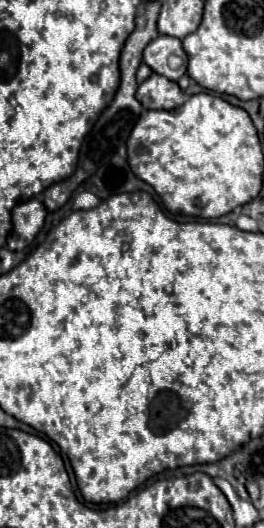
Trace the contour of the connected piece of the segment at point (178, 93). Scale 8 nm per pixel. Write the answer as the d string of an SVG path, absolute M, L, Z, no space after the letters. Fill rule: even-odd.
M153 73L147 81L143 81L137 89L137 99L143 109L177 109L185 101L185 93L179 89L175 81L165 79L163 75Z

